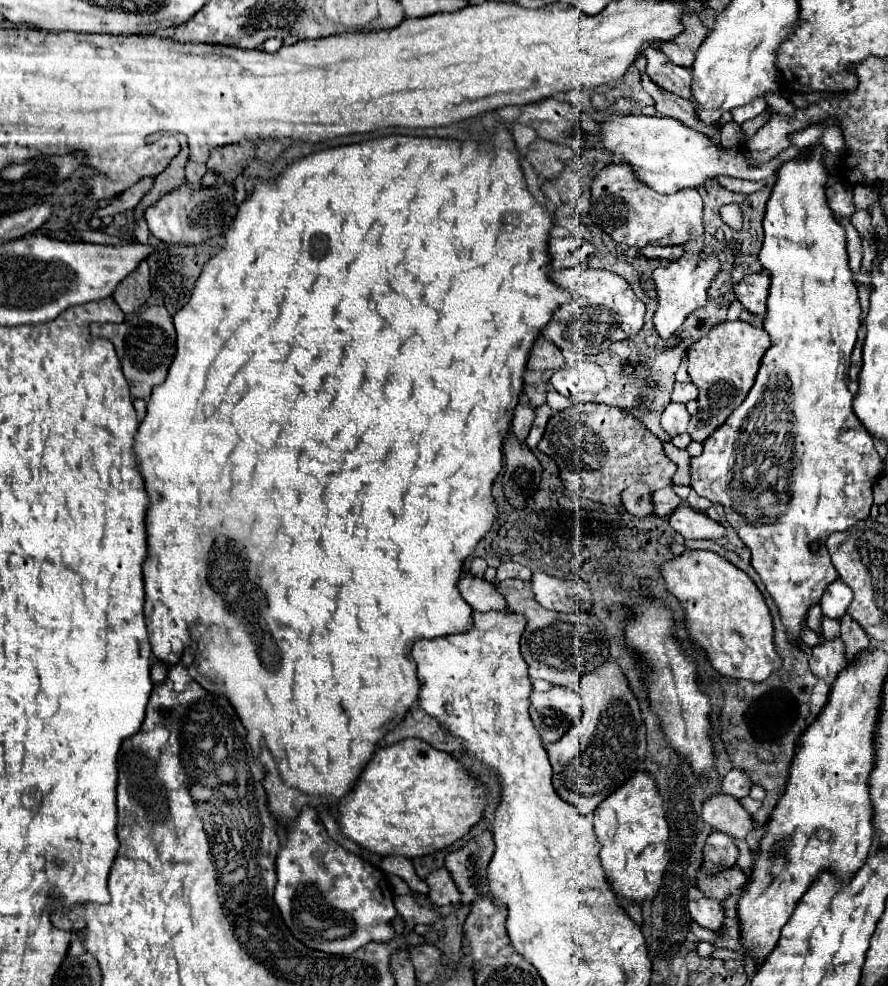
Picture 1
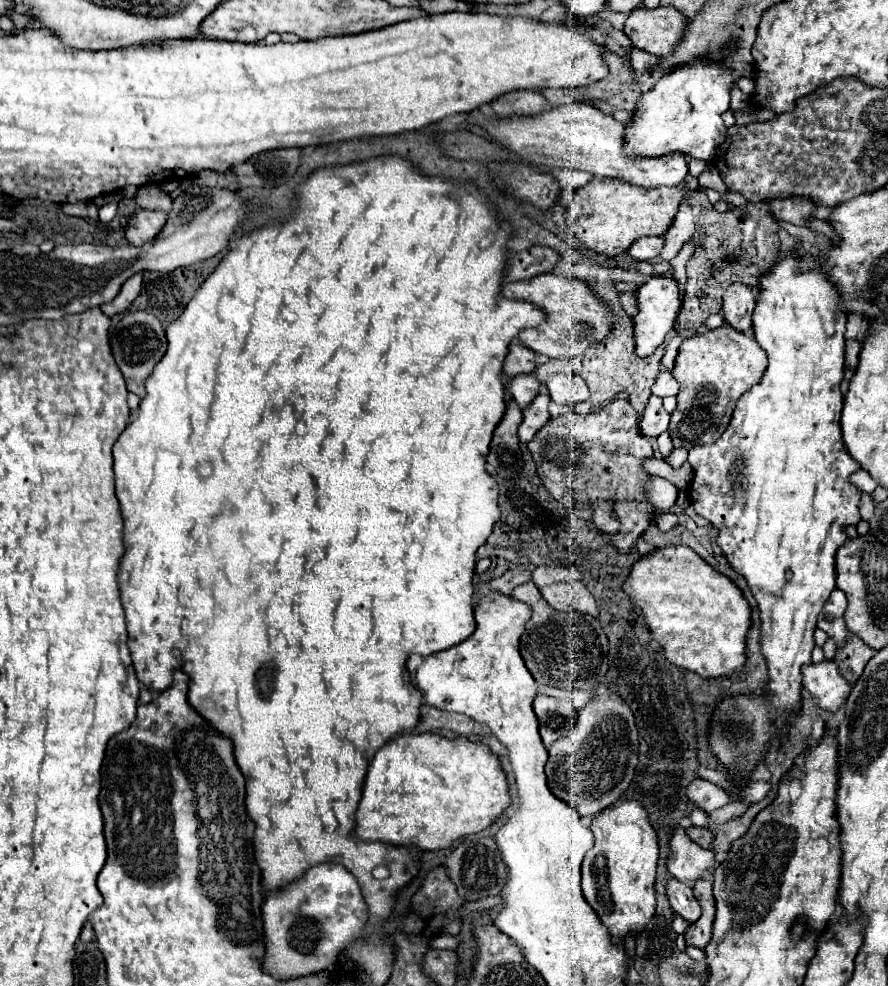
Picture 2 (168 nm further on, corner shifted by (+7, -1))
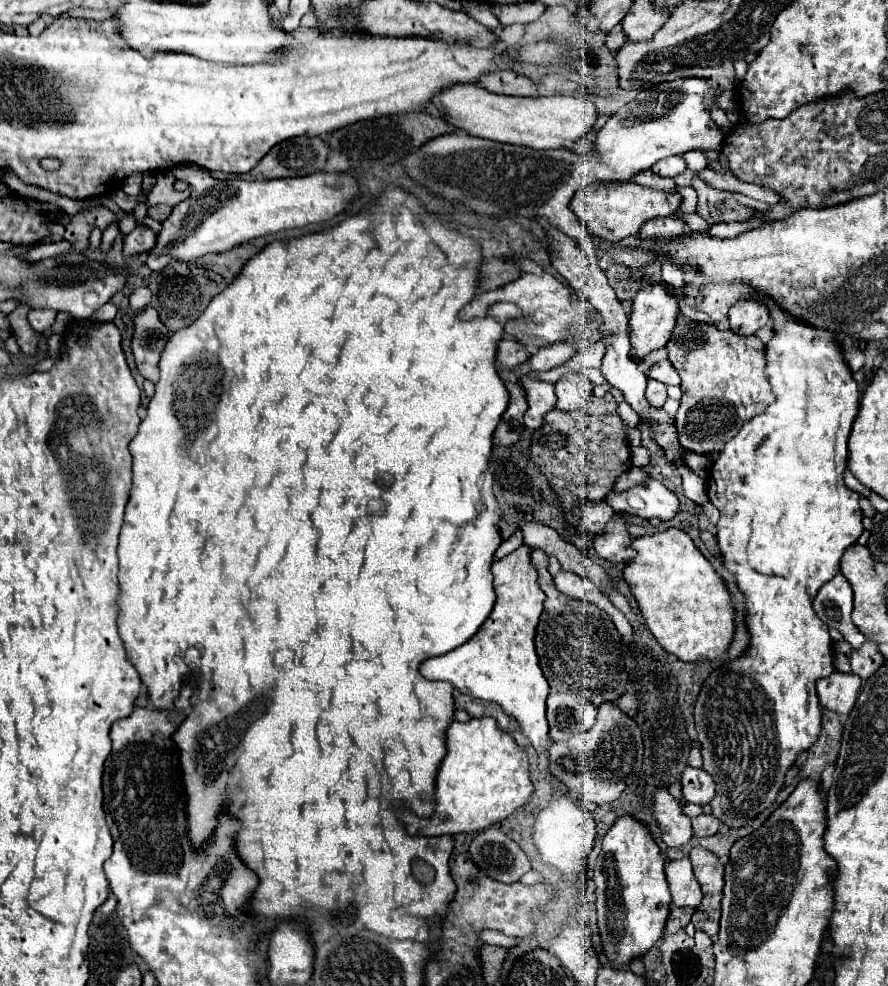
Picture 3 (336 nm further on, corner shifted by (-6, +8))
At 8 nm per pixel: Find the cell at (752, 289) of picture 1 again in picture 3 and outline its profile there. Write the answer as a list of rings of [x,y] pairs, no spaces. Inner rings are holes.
[[[741,299],[729,309],[729,329],[737,335],[755,335],[771,321],[769,311],[759,299]]]

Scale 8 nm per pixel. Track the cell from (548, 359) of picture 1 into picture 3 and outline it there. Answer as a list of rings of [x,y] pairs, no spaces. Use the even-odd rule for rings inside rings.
[[[503,337],[499,343],[497,343],[497,361],[509,369],[517,367],[517,365],[523,365],[527,361],[527,353],[523,349],[521,343],[517,343],[515,339],[509,339],[509,337]]]

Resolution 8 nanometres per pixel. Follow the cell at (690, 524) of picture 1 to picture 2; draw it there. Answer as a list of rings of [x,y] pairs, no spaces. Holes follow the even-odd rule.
[[[660,512],[660,514],[656,514],[656,524],[662,532],[668,532],[678,526],[678,516],[672,512]]]

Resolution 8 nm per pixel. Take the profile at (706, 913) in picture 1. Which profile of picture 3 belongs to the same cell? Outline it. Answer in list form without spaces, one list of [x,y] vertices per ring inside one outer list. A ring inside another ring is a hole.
[[[689,857],[673,859],[665,865],[665,875],[669,881],[669,889],[675,905],[697,907],[701,903],[701,887],[693,875]]]

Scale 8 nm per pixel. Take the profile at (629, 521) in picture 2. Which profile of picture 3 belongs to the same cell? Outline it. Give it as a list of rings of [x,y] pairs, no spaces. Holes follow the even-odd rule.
[[[613,515],[613,519],[605,525],[605,531],[593,539],[593,549],[599,559],[609,563],[627,563],[633,557],[633,549],[629,549],[633,537],[629,537],[625,529],[627,517]]]

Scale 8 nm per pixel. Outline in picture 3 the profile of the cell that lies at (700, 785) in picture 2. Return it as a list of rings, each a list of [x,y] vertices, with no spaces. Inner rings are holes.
[[[685,767],[681,773],[681,799],[685,803],[709,803],[715,795],[715,781],[711,775],[705,775],[703,769]]]

